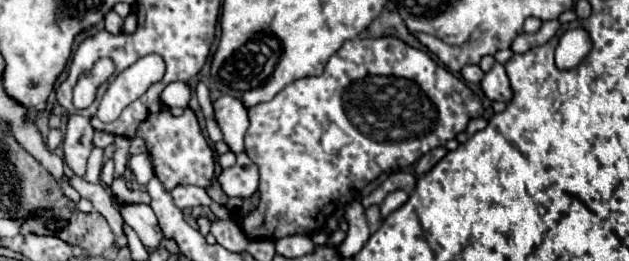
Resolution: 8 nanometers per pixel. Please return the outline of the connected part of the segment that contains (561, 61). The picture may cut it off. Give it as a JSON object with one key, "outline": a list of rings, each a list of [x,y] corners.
{"outline":[[[577,28],[565,32],[557,45],[557,67],[571,69],[576,67],[590,52],[592,42],[584,29]]]}

